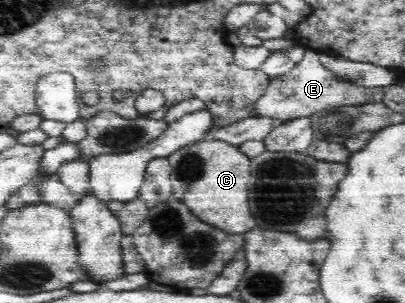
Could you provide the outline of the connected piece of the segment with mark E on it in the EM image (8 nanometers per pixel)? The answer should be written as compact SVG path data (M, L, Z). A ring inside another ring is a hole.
M306 49L303 59L296 64L296 68L280 79L270 81L263 96L250 102L246 110L255 117L281 118L285 120L310 117L319 112L333 107L365 106L365 104L381 104L384 99L384 89L365 90L352 84L343 84L337 81L327 69L320 64L320 55Z

